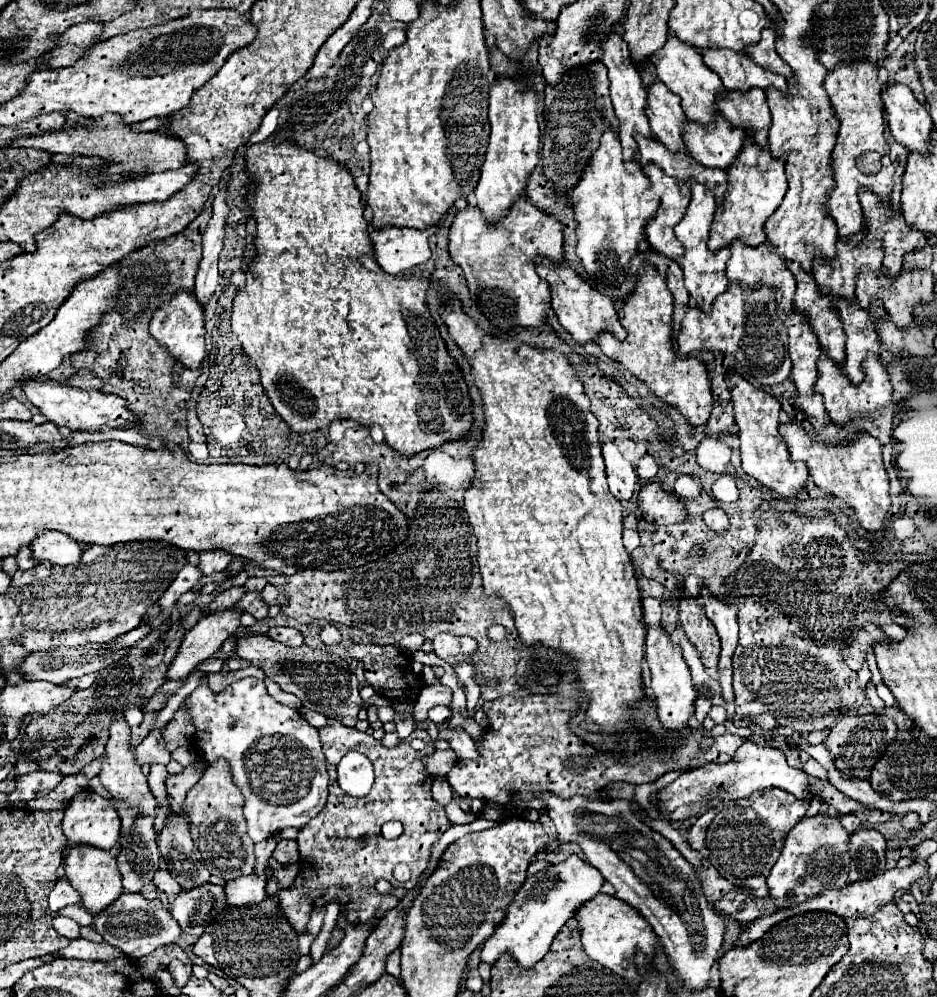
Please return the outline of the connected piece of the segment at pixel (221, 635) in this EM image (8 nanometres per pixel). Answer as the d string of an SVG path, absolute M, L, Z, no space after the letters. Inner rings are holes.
M232 606L222 612L202 616L200 622L186 632L180 650L170 664L168 680L184 680L202 660L214 656L214 652L222 648L222 642L240 628L242 614L244 612L238 612L238 608Z

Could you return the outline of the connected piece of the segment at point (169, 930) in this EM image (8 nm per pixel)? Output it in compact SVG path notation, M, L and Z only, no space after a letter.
M122 892L120 900L112 904L112 908L104 908L100 916L92 918L92 928L112 946L122 950L130 958L142 958L154 952L160 944L170 944L176 942L178 936L182 934L180 926L172 918L170 910L160 904L160 900L146 900L142 894L132 894L132 892Z

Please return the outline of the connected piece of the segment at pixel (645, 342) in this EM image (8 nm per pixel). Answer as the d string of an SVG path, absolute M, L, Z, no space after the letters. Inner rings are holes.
M642 266L638 270L638 282L630 296L624 298L620 322L628 332L626 340L616 340L608 332L600 332L598 346L602 352L634 372L648 388L668 404L674 404L692 426L708 422L712 412L712 394L708 370L698 358L680 358L672 344L672 294L666 288L666 280L654 266Z

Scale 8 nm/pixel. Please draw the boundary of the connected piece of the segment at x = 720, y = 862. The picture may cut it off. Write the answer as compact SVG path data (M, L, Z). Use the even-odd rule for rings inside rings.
M770 788L754 792L750 798L740 798L732 804L720 806L712 824L706 830L706 848L710 864L722 878L732 882L738 890L746 890L752 896L768 896L768 872L776 864L790 828L806 816L810 800L798 800L792 794Z

